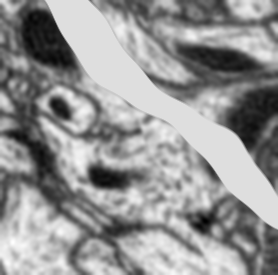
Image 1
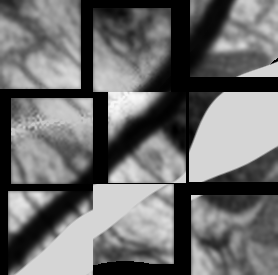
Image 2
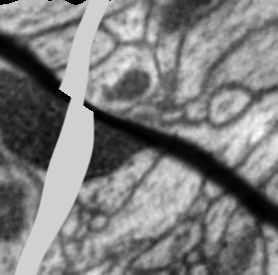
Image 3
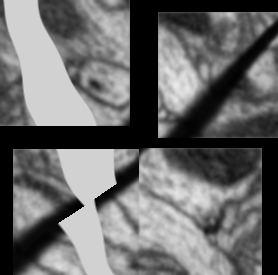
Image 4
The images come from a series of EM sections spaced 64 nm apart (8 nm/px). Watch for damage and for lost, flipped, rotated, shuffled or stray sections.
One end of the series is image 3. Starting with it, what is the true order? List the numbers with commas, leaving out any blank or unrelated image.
3, 2, 4, 1

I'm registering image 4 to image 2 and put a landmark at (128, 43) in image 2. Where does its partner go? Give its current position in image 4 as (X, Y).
(197, 42)

